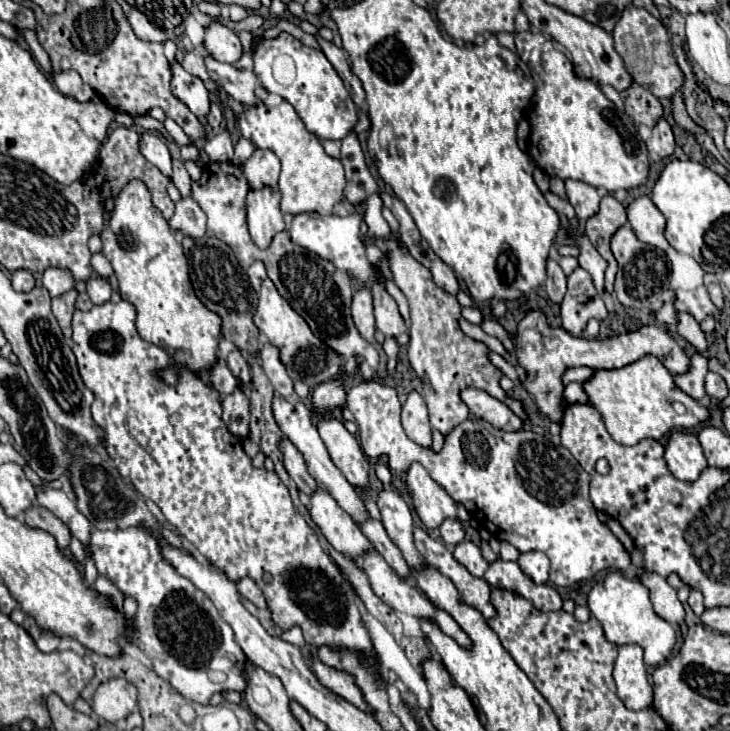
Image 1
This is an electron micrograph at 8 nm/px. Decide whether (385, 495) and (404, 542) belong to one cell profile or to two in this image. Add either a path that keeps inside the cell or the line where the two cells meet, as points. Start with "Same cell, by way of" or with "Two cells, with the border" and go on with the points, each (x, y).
Same cell, by way of (399, 504), (405, 525)

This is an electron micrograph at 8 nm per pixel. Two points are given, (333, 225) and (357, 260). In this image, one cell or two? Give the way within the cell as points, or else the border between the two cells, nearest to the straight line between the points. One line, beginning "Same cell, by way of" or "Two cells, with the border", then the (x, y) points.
Same cell, by way of (347, 244)

